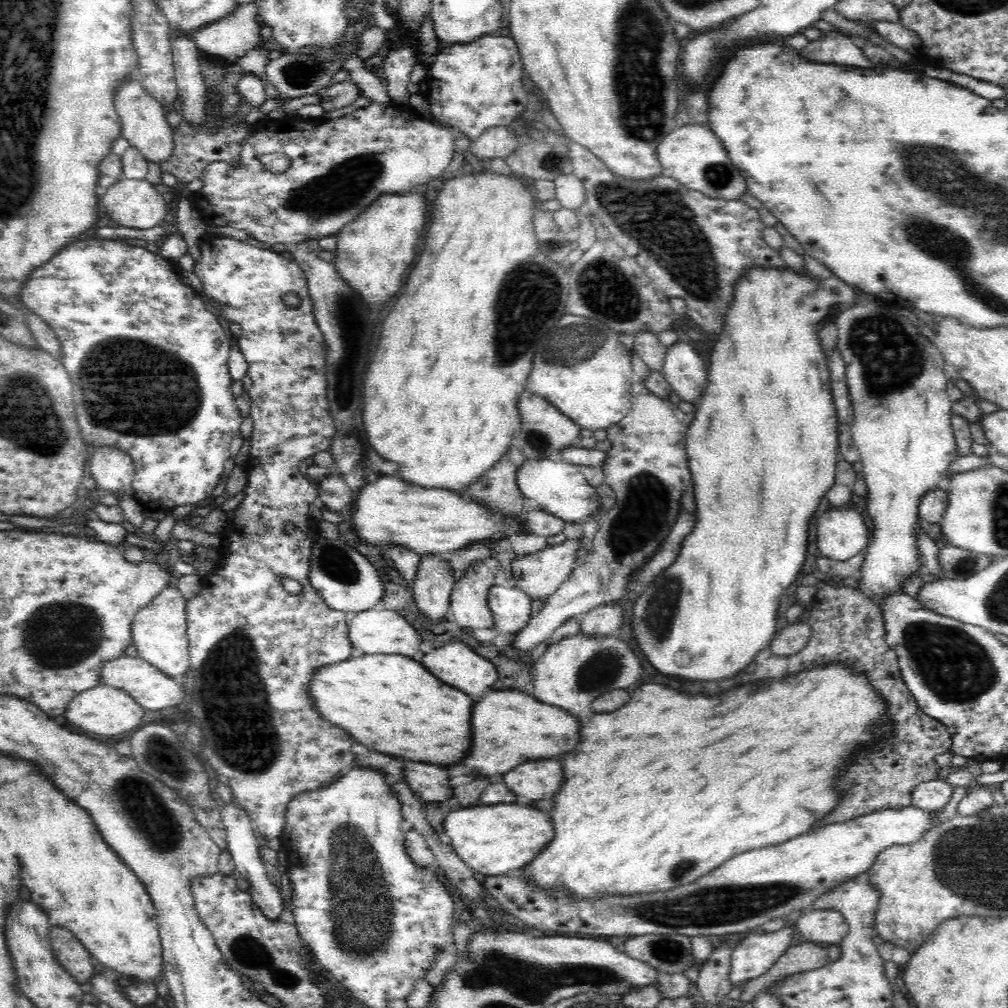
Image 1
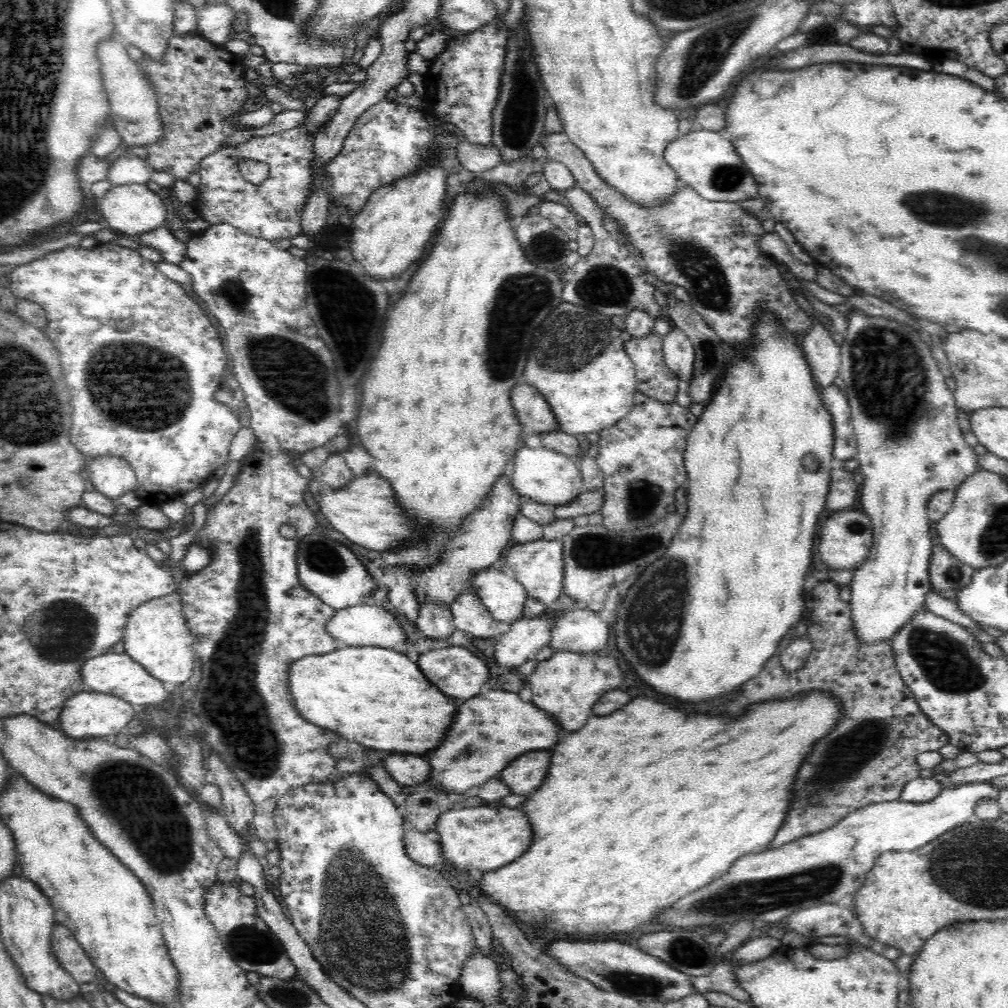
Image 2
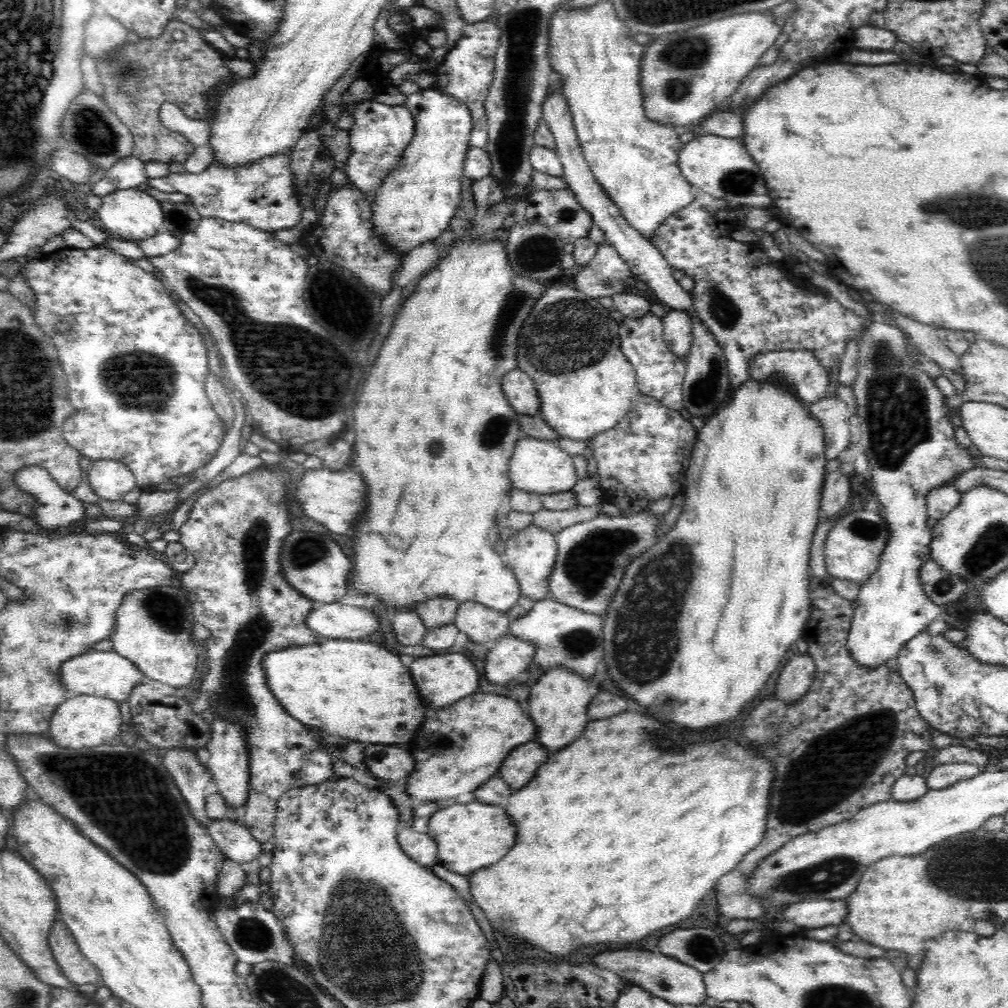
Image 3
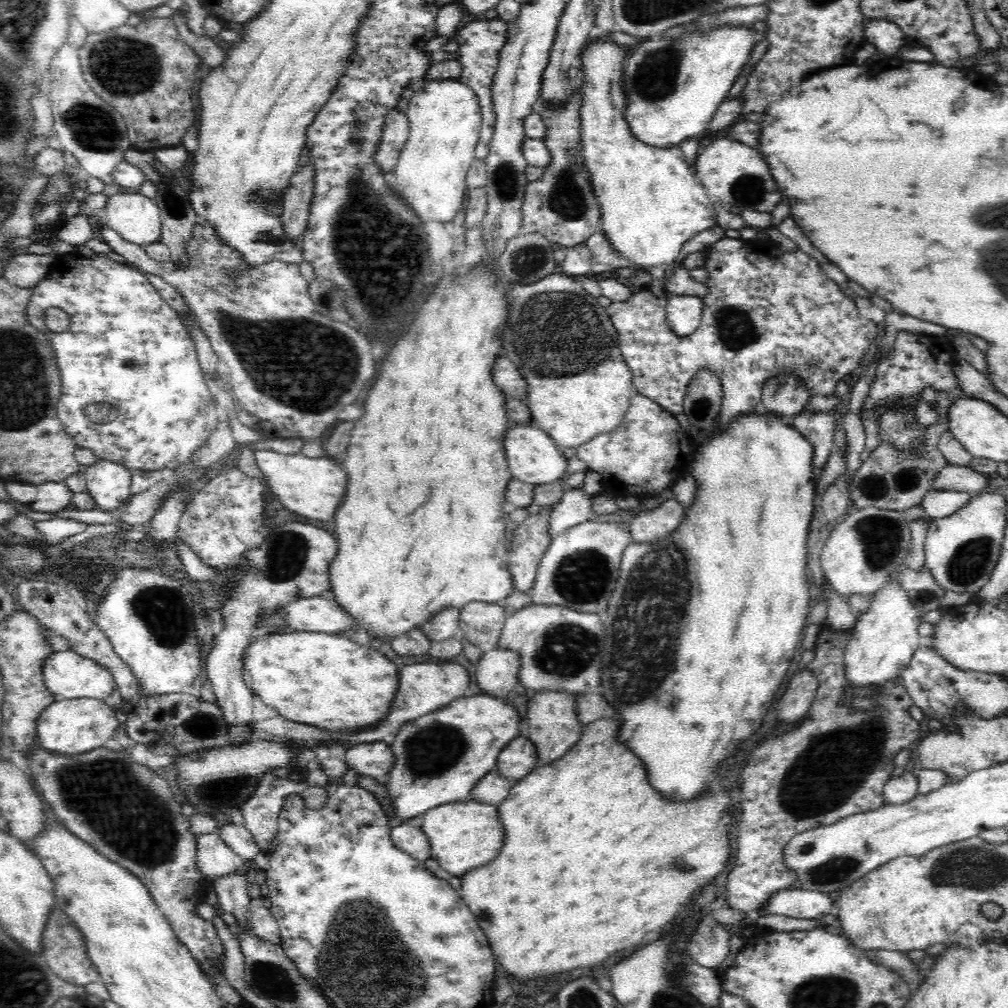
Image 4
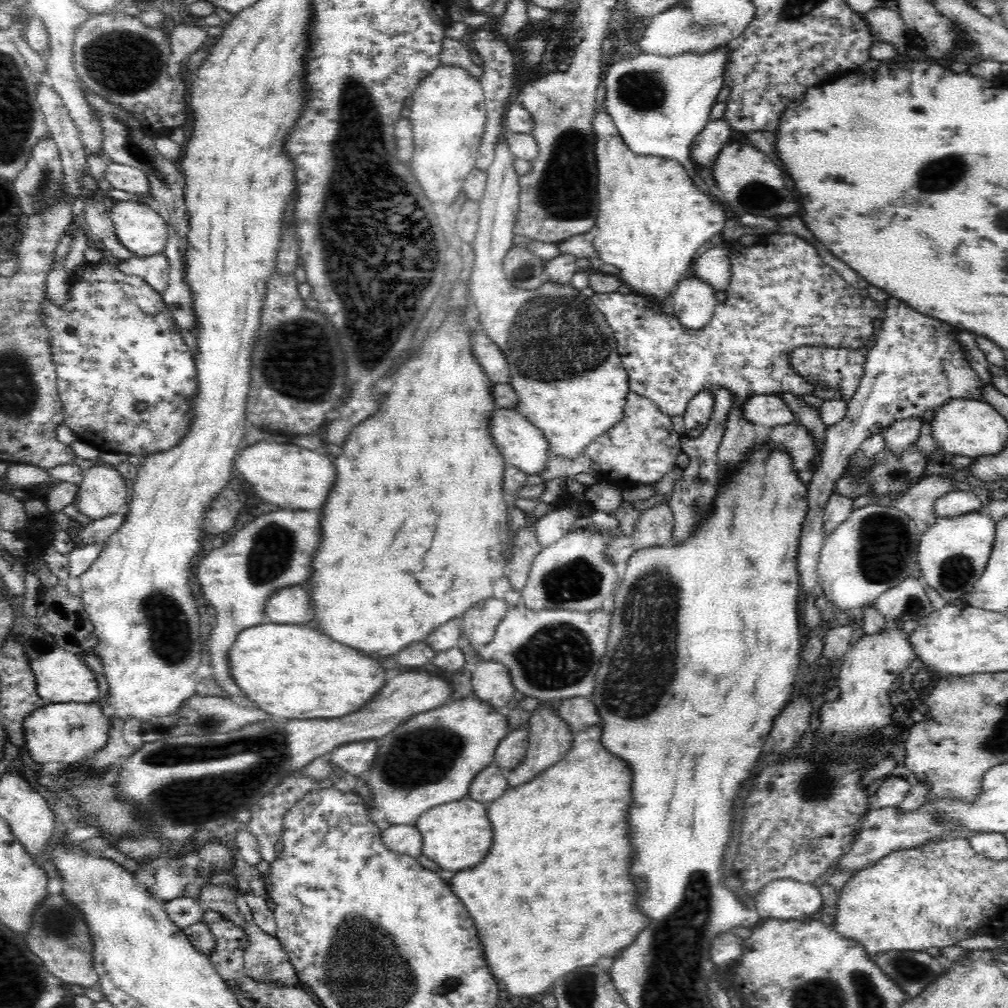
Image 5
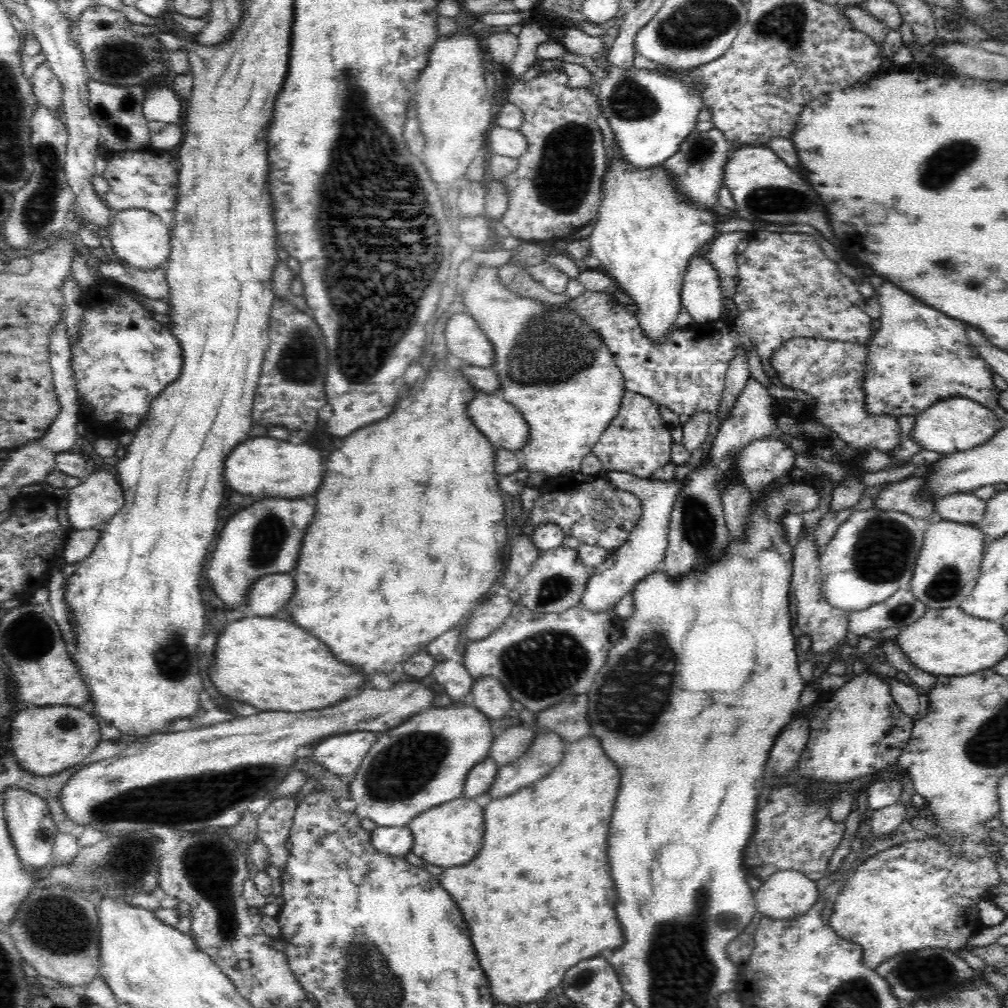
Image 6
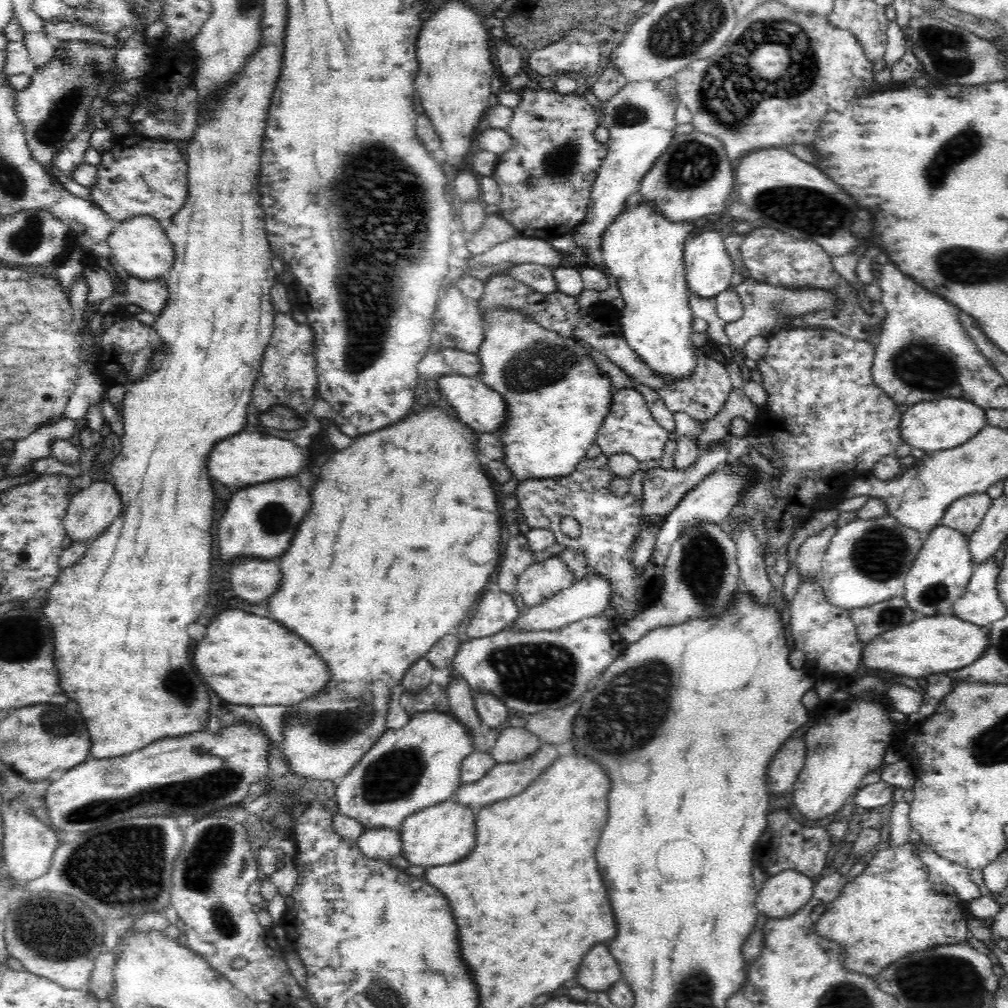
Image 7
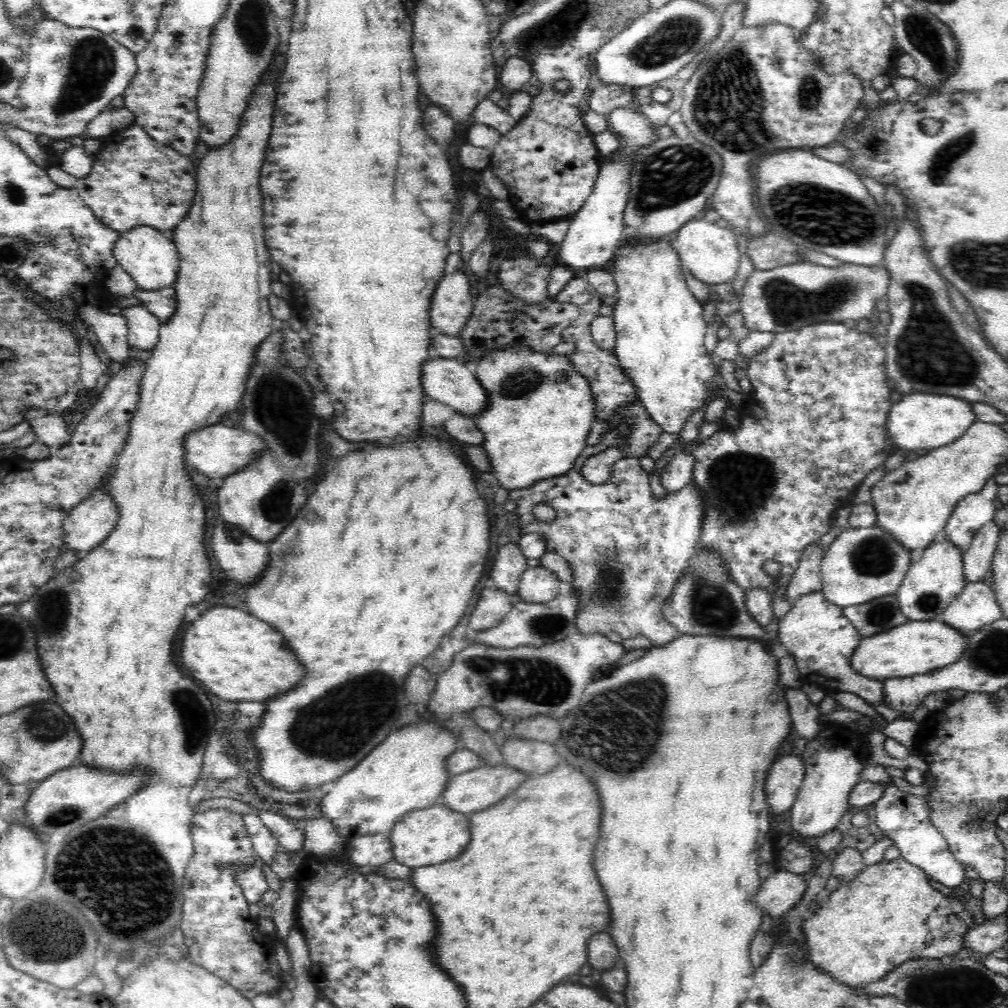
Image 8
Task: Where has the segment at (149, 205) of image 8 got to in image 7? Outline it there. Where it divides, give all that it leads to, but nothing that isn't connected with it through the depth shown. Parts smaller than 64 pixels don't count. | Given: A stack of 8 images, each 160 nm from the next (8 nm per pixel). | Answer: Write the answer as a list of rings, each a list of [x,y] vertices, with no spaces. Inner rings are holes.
[[[144,137],[140,143],[130,146],[122,146],[118,141],[102,151],[101,158],[101,163],[96,165],[96,184],[89,188],[92,203],[119,224],[136,216],[150,216],[158,220],[162,229],[166,230],[174,216],[183,208],[188,197],[188,163],[176,144],[160,137]]]

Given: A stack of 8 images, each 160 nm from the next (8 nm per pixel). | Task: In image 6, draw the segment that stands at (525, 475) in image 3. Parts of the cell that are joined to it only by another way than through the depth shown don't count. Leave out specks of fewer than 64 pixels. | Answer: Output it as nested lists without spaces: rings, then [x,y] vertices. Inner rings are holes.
[[[476,391],[466,414],[495,447],[518,452],[529,441],[526,419],[499,394]]]

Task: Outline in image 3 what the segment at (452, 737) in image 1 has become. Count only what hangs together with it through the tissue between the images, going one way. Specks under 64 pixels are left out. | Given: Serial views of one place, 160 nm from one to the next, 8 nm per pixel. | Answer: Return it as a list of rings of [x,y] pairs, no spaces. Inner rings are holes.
[[[320,638],[318,643],[269,652],[268,656],[263,656],[263,668],[268,689],[274,692],[282,706],[286,706],[286,712],[313,730],[324,730],[336,738],[350,738],[360,742],[400,744],[416,736],[426,708],[418,700],[410,670],[402,666],[398,656],[388,652],[388,648],[380,642],[374,644],[362,639]]]

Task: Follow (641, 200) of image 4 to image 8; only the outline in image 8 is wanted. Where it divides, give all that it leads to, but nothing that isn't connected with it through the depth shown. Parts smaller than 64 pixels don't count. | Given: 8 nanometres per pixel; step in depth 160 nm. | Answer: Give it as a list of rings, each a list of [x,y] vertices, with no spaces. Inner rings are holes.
[[[663,238],[658,241],[641,241],[640,243],[622,242],[620,247],[615,252],[614,258],[614,279],[617,284],[617,294],[618,301],[615,302],[614,307],[609,311],[614,319],[615,332],[616,332],[616,346],[613,352],[618,359],[621,369],[627,376],[627,379],[632,382],[632,384],[637,388],[639,395],[638,401],[646,409],[646,412],[650,415],[650,418],[661,426],[662,432],[668,432],[668,434],[679,434],[679,432],[684,428],[684,424],[688,422],[688,418],[700,408],[704,406],[706,402],[710,402],[708,399],[708,390],[714,388],[716,390],[715,398],[727,398],[729,402],[734,404],[738,409],[740,409],[744,404],[742,400],[742,392],[736,390],[718,388],[714,378],[716,378],[716,365],[712,363],[710,355],[706,351],[704,346],[704,339],[706,338],[706,322],[702,318],[702,307],[700,301],[696,300],[696,297],[690,292],[688,288],[686,277],[684,277],[684,268],[681,264],[678,253],[672,248],[670,238]]]

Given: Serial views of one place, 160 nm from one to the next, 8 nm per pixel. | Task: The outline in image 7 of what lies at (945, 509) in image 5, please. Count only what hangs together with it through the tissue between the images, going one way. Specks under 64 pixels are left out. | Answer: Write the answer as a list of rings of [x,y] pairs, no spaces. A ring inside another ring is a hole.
[[[985,492],[963,496],[948,506],[941,524],[970,536],[984,520],[992,502]]]

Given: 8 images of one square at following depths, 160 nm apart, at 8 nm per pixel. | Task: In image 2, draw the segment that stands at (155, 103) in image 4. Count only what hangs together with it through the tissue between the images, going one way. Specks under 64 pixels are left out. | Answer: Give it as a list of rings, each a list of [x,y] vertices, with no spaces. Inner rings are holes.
[[[174,32],[170,37],[169,47],[159,59],[152,59],[144,55],[139,62],[139,69],[143,72],[148,84],[153,86],[157,103],[159,104],[158,114],[163,126],[163,135],[156,143],[146,145],[147,155],[145,161],[155,170],[172,174],[176,180],[186,178],[190,173],[198,172],[201,167],[201,160],[206,156],[213,155],[220,149],[230,149],[235,146],[224,144],[226,139],[241,129],[254,129],[254,126],[230,125],[227,119],[232,118],[242,106],[246,106],[248,100],[248,89],[246,89],[246,68],[242,59],[242,53],[230,52],[217,46],[202,35],[188,33],[180,35]]]

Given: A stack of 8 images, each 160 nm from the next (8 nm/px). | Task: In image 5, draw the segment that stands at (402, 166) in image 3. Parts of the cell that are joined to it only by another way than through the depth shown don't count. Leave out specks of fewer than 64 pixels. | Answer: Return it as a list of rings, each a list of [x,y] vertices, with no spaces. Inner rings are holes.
[[[438,65],[412,94],[409,119],[414,135],[414,154],[408,163],[424,195],[433,202],[452,204],[466,176],[475,168],[475,153],[481,145],[486,124],[486,97],[482,83],[466,69]]]

